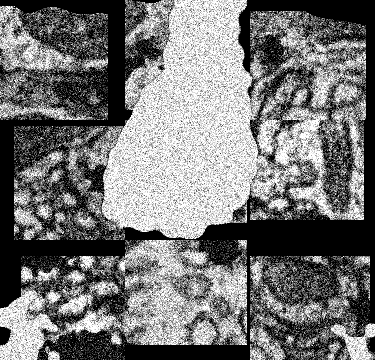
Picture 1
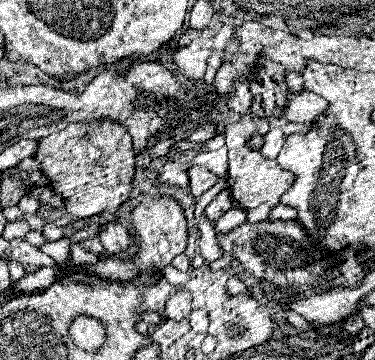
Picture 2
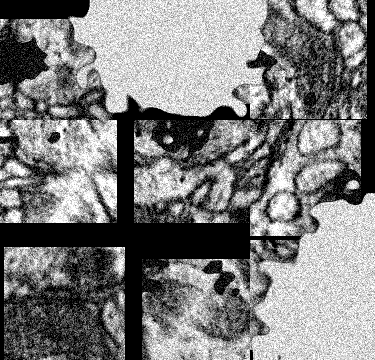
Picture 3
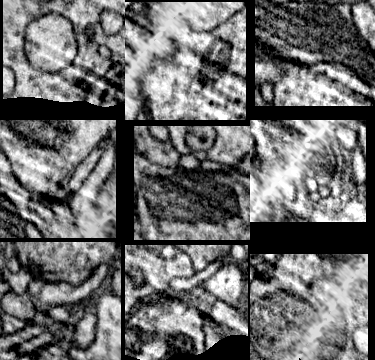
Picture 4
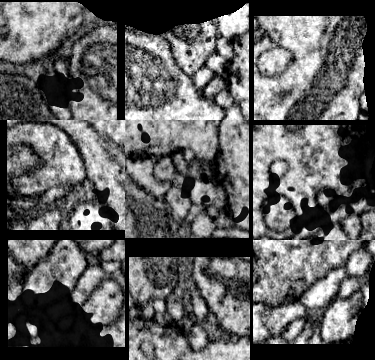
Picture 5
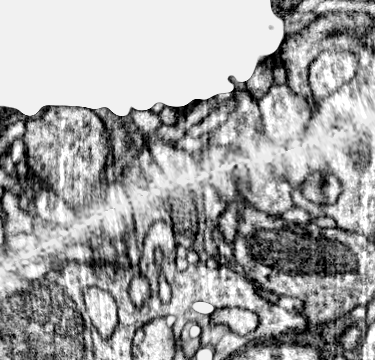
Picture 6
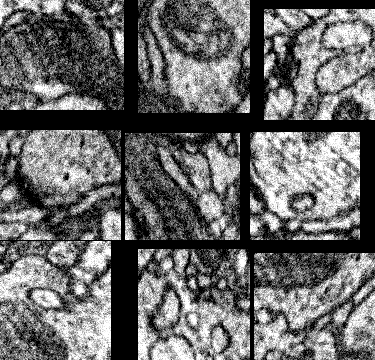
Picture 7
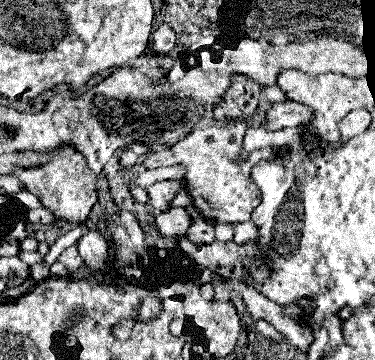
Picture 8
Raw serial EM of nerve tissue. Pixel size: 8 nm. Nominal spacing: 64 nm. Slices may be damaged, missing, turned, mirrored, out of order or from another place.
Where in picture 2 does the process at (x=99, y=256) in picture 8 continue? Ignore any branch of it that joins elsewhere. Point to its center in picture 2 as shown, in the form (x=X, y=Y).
(x=116, y=238)

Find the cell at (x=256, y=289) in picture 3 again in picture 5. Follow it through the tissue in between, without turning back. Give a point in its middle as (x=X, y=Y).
(x=102, y=306)

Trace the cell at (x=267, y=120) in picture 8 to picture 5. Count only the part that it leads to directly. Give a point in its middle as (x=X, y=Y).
(x=134, y=102)

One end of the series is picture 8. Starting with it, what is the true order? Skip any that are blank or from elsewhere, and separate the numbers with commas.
8, 2, 1, 6, 4, 7, 3, 5

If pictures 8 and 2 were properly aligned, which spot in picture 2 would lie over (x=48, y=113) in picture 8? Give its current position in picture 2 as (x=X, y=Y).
(x=91, y=100)

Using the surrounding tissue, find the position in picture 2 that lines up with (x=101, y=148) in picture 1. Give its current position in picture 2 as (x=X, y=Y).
(x=67, y=134)

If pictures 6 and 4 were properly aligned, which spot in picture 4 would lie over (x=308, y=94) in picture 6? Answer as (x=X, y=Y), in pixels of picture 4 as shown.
(x=188, y=29)

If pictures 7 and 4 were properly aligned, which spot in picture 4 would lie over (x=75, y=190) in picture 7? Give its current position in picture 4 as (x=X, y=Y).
(x=72, y=265)

